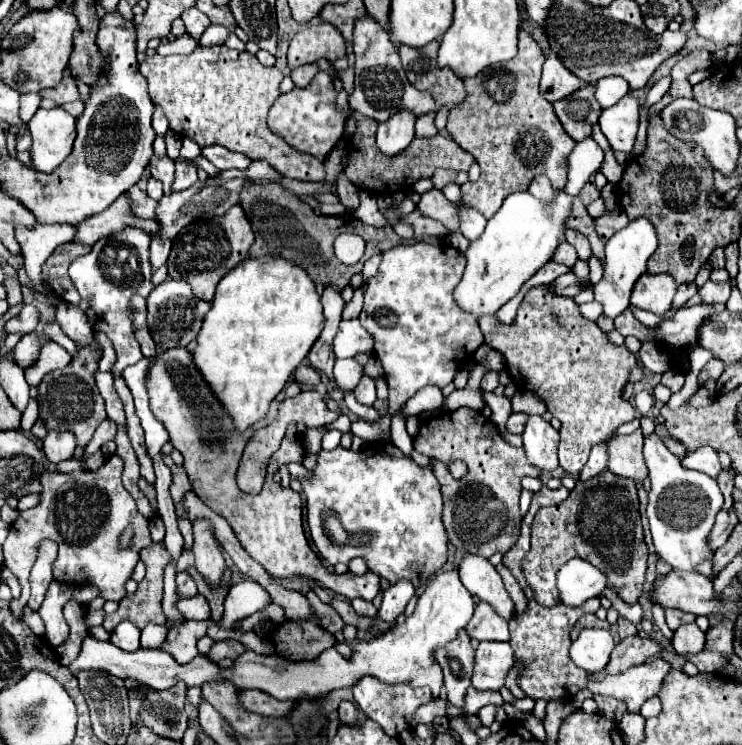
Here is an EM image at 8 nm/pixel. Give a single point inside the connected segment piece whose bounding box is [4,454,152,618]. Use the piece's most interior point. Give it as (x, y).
(88, 536)

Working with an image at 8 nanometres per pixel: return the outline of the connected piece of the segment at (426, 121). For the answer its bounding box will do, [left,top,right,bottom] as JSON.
[416,112,438,136]

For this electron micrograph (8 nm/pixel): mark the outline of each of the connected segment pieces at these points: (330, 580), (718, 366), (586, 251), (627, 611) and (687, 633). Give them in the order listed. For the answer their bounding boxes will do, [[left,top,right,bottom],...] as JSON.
[[146,348,380,600],[698,358,724,388],[566,230,592,260],[604,588,642,624],[672,624,706,654]]

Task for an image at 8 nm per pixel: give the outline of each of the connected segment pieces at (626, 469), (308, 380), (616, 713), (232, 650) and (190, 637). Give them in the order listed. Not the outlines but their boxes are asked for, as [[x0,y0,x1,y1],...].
[[608,430,648,482],[294,366,320,386],[594,696,626,724],[208,640,244,662],[162,620,214,664]]

